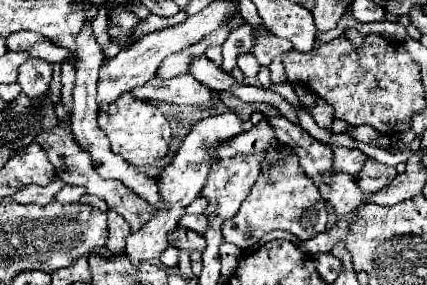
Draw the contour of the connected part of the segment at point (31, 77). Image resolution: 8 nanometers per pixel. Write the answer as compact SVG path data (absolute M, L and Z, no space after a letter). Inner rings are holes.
M27 59L19 67L17 83L21 85L23 93L29 97L39 97L49 89L51 83L51 65L39 59Z

